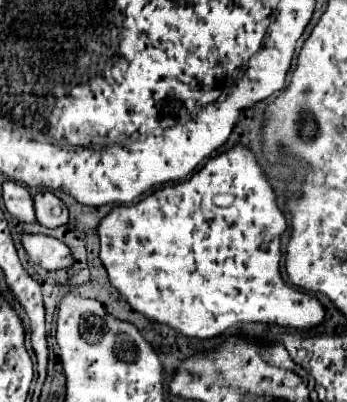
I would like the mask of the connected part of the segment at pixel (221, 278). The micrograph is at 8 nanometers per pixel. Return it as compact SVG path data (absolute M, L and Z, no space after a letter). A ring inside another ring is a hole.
M236 143L224 155L208 159L200 171L180 185L166 185L138 205L114 207L98 225L100 261L112 287L118 289L134 311L186 337L212 339L248 323L308 331L324 323L326 309L316 297L290 287L280 275L280 239L286 227L286 217L278 207L276 191L266 177L264 165L260 165L250 147ZM216 195L232 195L234 201L228 207L220 207L214 203Z

